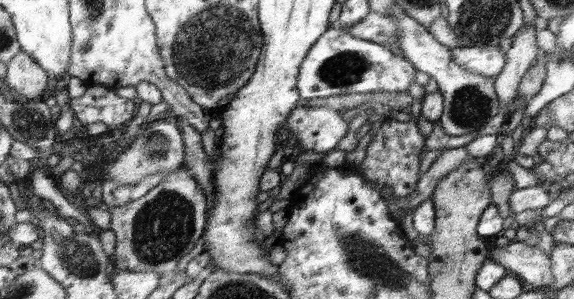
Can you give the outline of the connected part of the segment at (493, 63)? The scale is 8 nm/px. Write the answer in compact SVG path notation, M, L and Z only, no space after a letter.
M499 45L448 48L452 53L453 62L473 74L495 78L505 69L506 56Z

